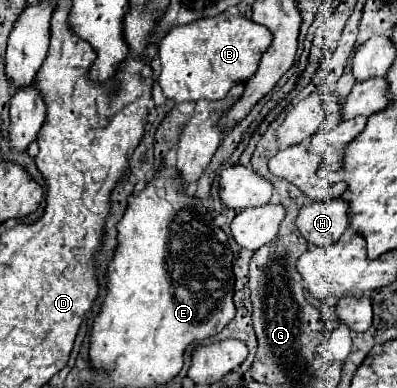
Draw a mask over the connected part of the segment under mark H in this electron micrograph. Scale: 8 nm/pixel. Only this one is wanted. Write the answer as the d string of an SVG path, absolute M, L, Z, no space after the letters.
M335 199L329 203L311 203L301 209L295 225L307 243L315 247L331 247L349 227L347 201Z

